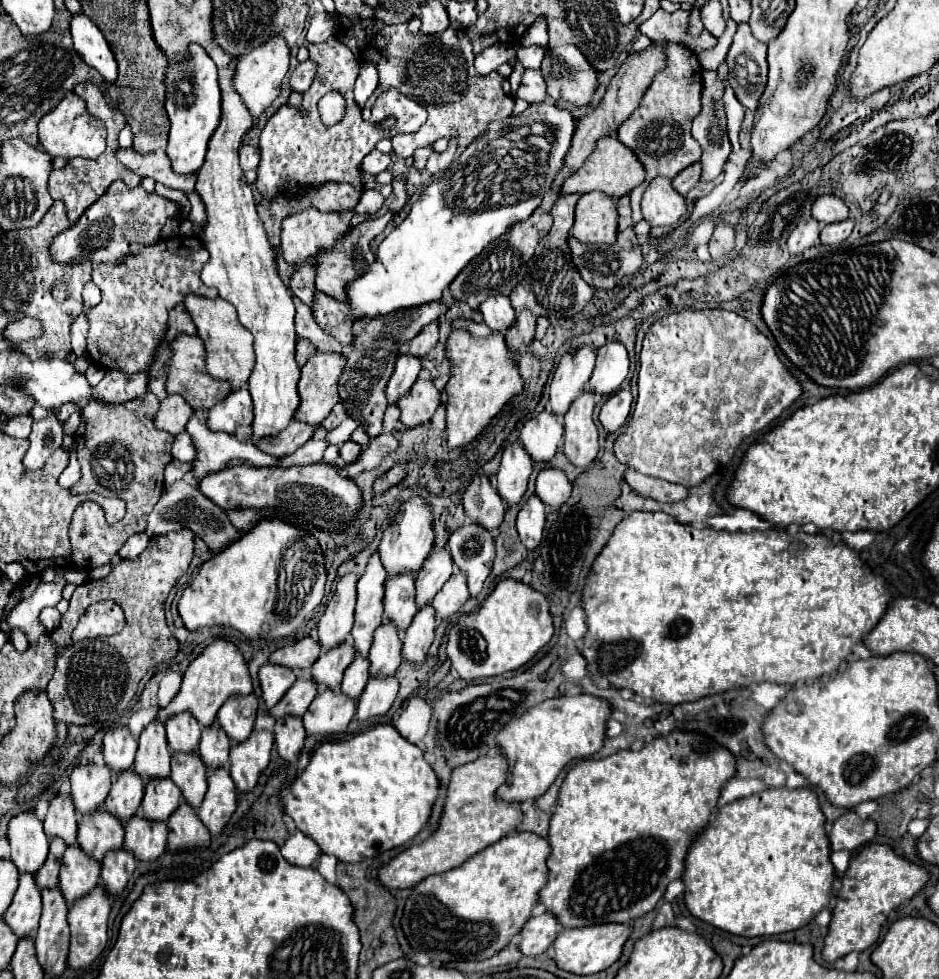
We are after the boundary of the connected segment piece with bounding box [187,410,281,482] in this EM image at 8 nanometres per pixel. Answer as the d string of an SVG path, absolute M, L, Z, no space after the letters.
M195 410L193 412L193 418L191 422L187 424L187 434L191 436L193 440L193 446L195 446L195 460L191 462L191 472L193 476L197 478L197 482L201 482L205 476L217 472L217 470L223 470L223 466L229 462L229 460L247 460L247 462L253 462L253 466L275 466L277 462L281 462L281 458L277 456L271 456L271 454L265 454L261 452L259 448L255 450L253 444L247 444L247 442L239 442L235 436L227 434L227 432L211 432L207 428L207 416L203 410Z

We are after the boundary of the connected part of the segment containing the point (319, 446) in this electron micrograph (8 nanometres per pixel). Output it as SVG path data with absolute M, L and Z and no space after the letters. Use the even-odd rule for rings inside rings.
M325 438L321 440L309 440L305 446L301 446L297 450L297 454L291 454L291 456L285 456L281 466L297 466L297 464L311 464L311 462L321 462L323 458L323 452L327 450L329 442Z

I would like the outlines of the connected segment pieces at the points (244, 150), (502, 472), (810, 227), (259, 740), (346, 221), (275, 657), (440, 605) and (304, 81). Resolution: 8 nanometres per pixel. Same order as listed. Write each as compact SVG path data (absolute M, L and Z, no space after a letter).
M241 144L239 148L239 158L241 158L241 170L247 172L247 170L257 170L259 162L261 162L261 156L259 156L259 150L251 144Z
M507 444L497 472L497 492L507 506L517 506L523 500L531 470L531 458L521 444Z
M809 220L809 222L803 222L803 224L799 224L793 232L791 232L791 236L789 236L789 240L787 240L787 246L789 246L789 254L791 256L799 256L799 254L803 254L805 250L809 250L809 248L813 248L815 244L817 244L817 240L819 240L819 222L815 222L815 220Z
M255 730L245 742L235 744L229 756L229 772L237 786L237 792L249 794L255 790L259 776L269 766L269 754L273 748L273 734Z
M307 208L301 212L289 214L281 226L281 254L285 262L297 266L307 258L319 254L321 250L333 250L335 244L343 238L343 234L347 234L347 230L351 228L351 216L353 216L351 212L345 212L345 214L319 212L317 208Z
M307 636L295 642L293 646L275 650L269 656L269 662L277 666L287 666L291 670L309 670L317 658L319 658L319 644L311 636Z
M455 572L455 574L445 582L445 586L439 590L439 594L435 596L435 602L431 602L431 606L435 608L435 618L437 618L437 622L445 620L447 616L457 614L467 600L469 600L467 582L463 582L463 574Z
M305 60L297 66L297 70L291 74L291 88L297 92L309 90L311 82L315 80L317 74L317 64L313 60Z

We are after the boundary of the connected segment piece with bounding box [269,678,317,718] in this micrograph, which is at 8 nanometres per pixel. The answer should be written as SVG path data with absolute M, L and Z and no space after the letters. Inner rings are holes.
M299 678L295 686L291 686L291 690L287 690L287 694L281 698L281 702L269 710L269 714L273 718L285 718L285 716L301 718L315 696L317 696L315 684L309 678Z

